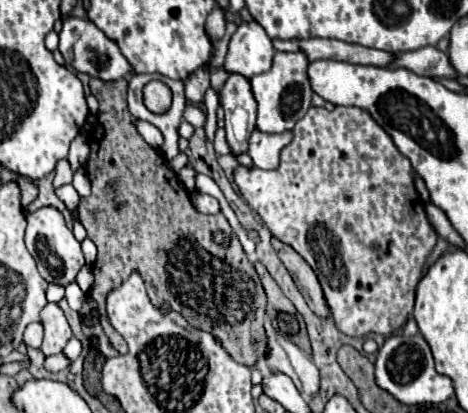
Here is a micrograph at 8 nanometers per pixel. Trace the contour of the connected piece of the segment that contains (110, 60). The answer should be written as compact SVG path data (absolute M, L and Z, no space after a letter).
M66 17L64 19L64 27L60 31L60 53L64 55L64 61L66 61L68 67L74 67L76 71L88 73L90 77L98 77L102 81L116 81L120 77L126 77L128 73L132 73L130 63L120 53L118 45L114 41L110 41L88 19L76 19L76 17Z

